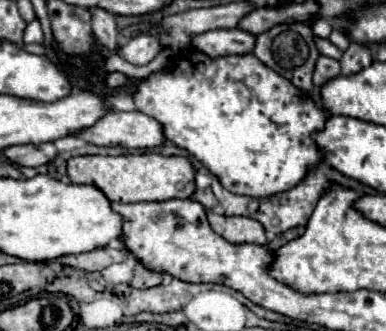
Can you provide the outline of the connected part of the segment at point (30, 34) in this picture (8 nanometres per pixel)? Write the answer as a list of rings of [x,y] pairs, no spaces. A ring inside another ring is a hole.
[[[32,20],[32,22],[26,26],[26,30],[24,30],[24,42],[26,42],[26,44],[30,44],[30,42],[44,44],[44,32],[42,32],[38,20]]]

